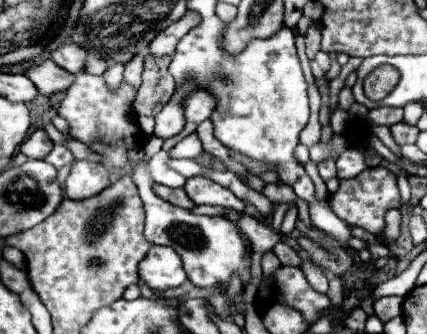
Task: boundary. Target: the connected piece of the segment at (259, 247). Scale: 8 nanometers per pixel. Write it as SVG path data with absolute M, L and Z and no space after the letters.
M244 215L240 219L240 227L252 241L252 285L256 285L260 281L260 277L262 277L262 267L260 267L262 255L272 249L272 241L278 243L280 235L276 231L272 231L268 225L258 223L250 215Z

